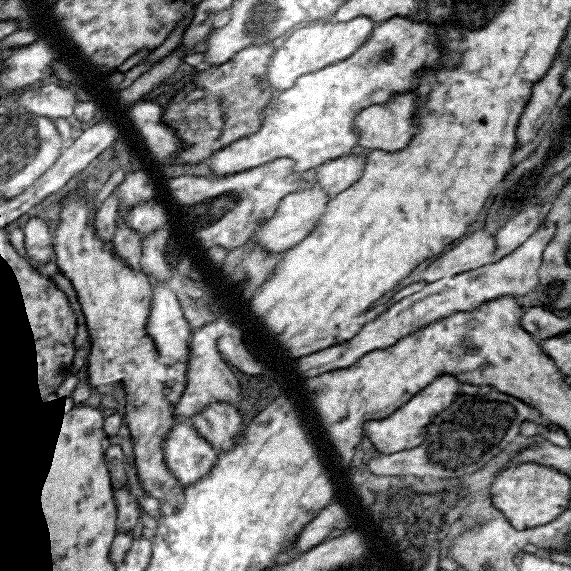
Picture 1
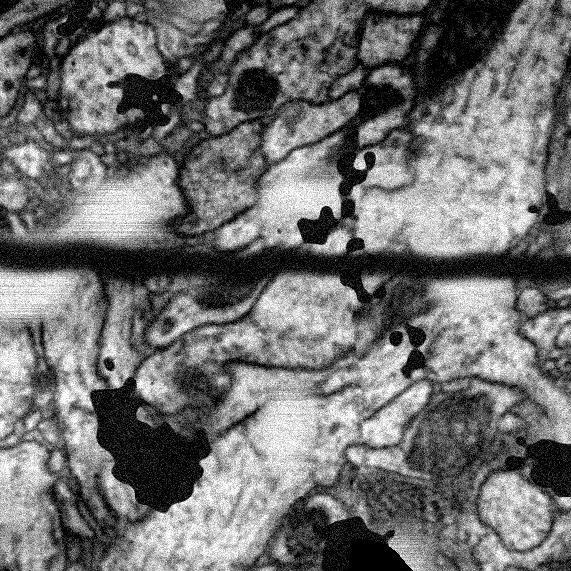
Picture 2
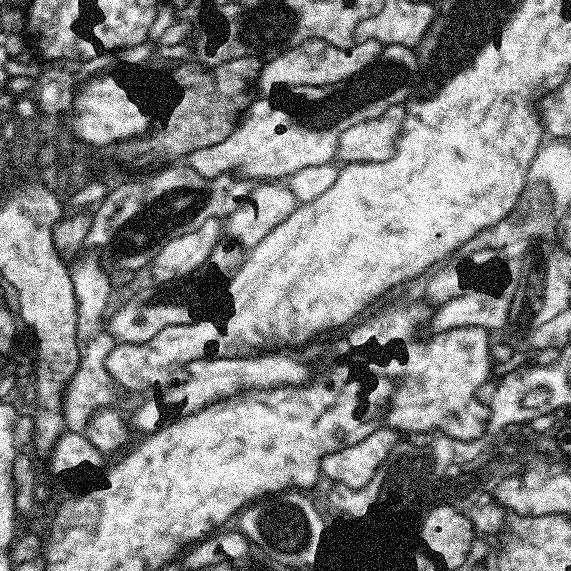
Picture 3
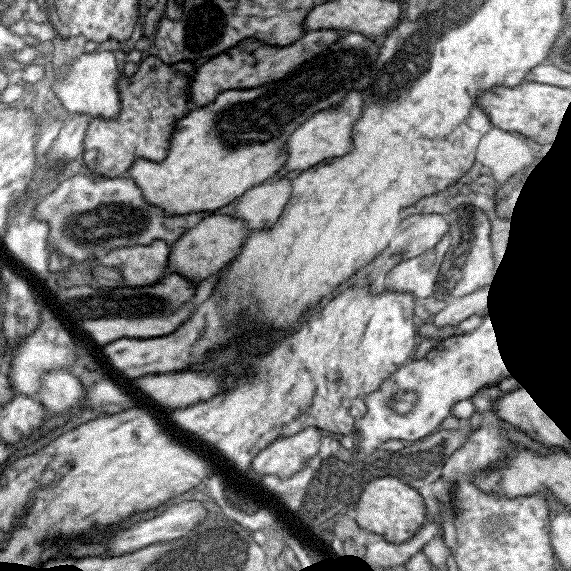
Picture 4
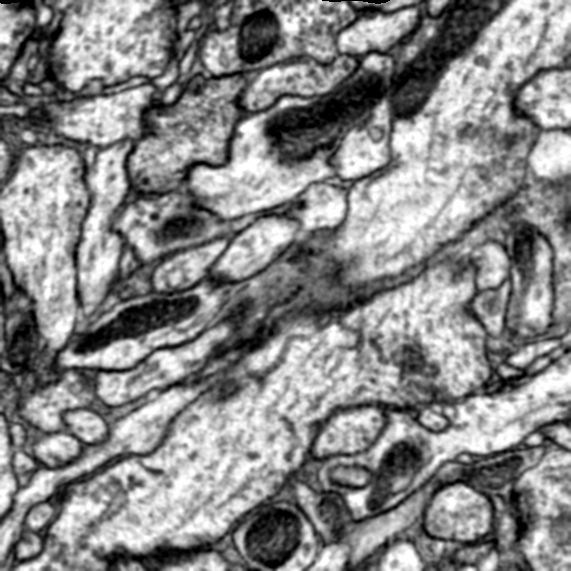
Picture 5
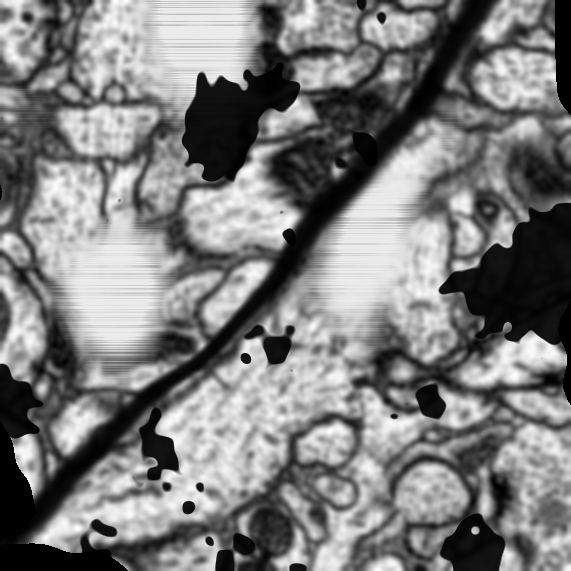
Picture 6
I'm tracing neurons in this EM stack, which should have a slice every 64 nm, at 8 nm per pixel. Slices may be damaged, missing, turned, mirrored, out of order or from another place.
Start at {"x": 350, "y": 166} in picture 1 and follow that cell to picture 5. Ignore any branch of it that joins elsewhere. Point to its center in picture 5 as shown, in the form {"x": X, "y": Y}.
{"x": 323, "y": 206}

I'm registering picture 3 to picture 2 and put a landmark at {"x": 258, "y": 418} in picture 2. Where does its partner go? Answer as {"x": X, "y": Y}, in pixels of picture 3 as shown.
{"x": 229, "y": 406}

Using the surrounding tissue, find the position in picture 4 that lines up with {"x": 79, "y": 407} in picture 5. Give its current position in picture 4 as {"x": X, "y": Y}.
{"x": 50, "y": 359}

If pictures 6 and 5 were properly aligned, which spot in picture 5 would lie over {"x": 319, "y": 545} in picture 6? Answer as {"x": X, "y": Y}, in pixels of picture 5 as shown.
{"x": 329, "y": 536}

